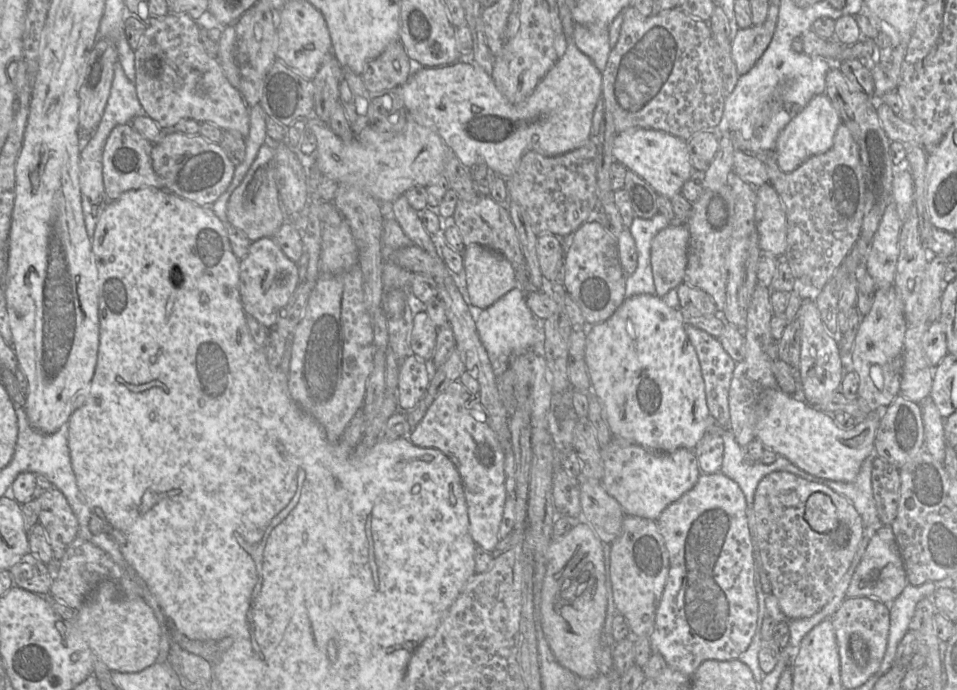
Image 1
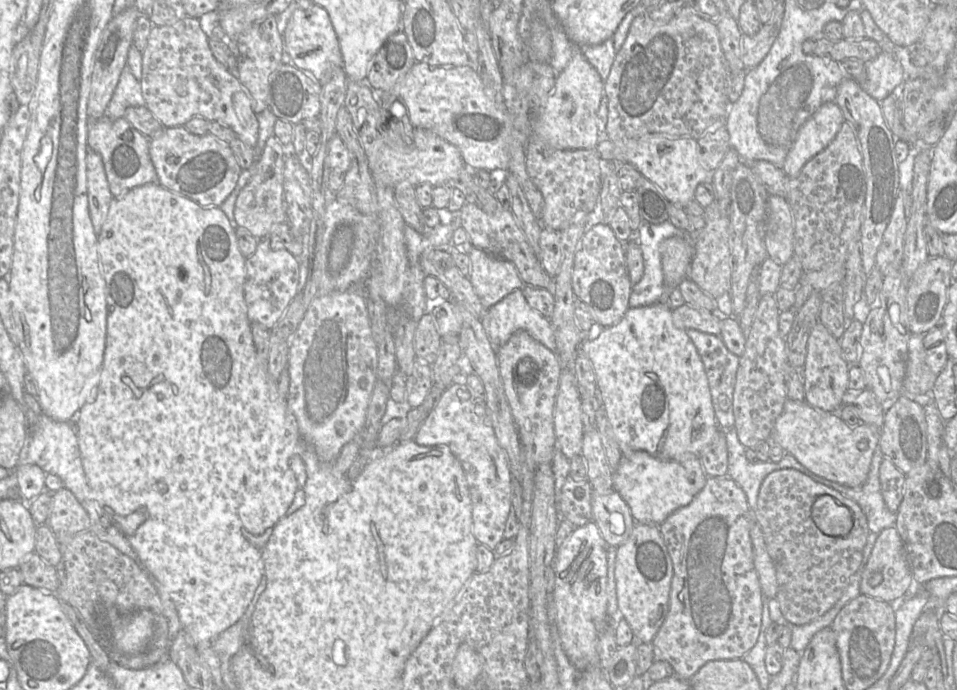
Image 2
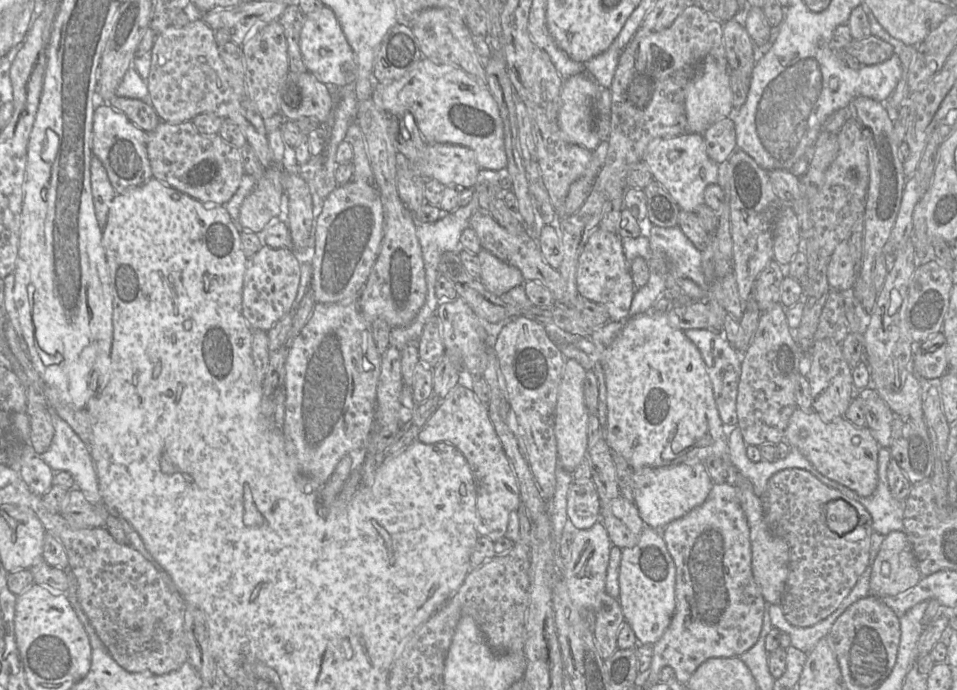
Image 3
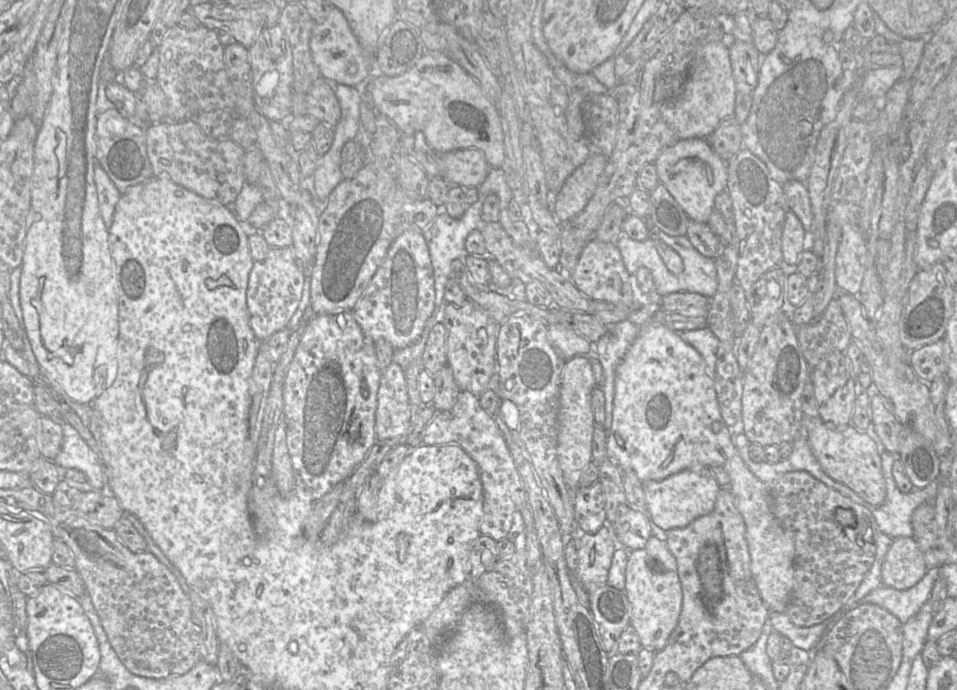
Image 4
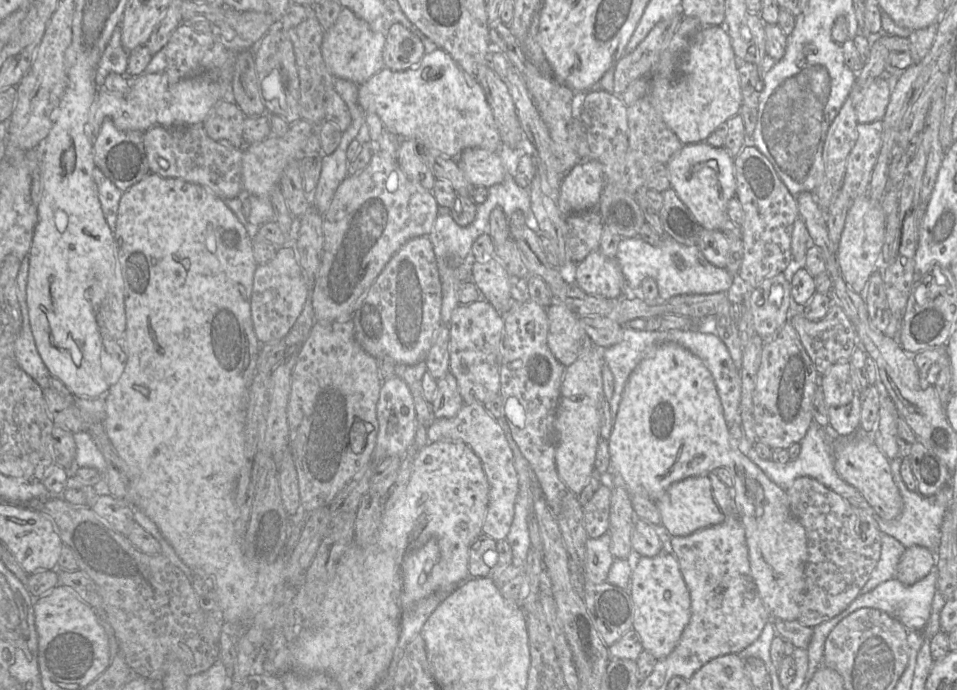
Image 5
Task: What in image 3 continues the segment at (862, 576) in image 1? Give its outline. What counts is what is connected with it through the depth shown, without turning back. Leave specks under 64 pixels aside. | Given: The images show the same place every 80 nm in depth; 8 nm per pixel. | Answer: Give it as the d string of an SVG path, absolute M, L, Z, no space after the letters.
M902 531L884 537L870 575L870 595L895 596L914 587L922 578L912 545Z

